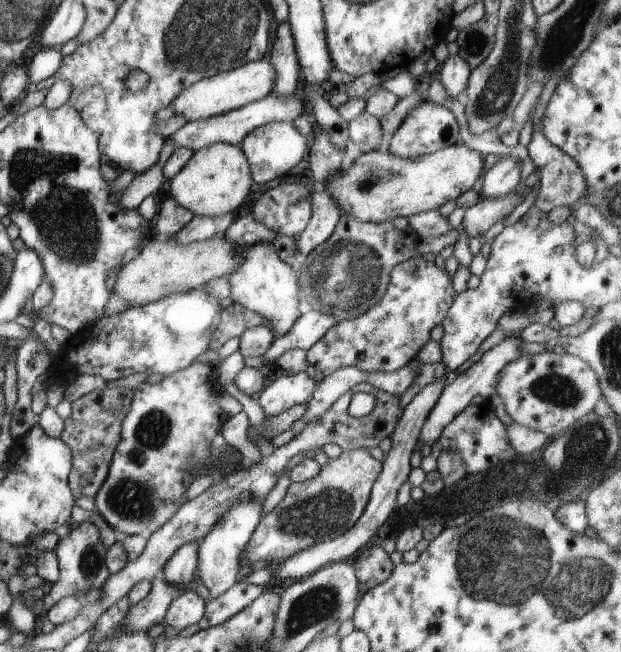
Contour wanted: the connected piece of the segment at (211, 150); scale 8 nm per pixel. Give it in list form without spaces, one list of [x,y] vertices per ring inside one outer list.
[[[214,143],[204,149],[193,151],[183,169],[169,181],[168,190],[175,203],[189,210],[193,216],[211,218],[227,212],[234,213],[248,195],[251,185],[249,164],[239,145]]]

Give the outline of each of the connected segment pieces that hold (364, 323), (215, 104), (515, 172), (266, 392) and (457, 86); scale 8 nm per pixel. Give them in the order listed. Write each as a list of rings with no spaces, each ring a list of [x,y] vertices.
[[[421,255],[413,256],[393,266],[385,294],[375,306],[359,318],[329,326],[315,345],[305,351],[307,365],[315,367],[318,377],[347,366],[367,373],[397,371],[415,359],[430,340],[431,329],[445,318],[455,296],[452,278],[445,271],[441,272],[434,262],[423,260]]]
[[[261,58],[239,68],[227,70],[223,73],[203,78],[187,88],[179,90],[175,98],[167,104],[173,110],[173,116],[181,116],[186,121],[197,121],[214,115],[219,115],[245,104],[256,102],[258,99],[269,95],[275,82],[275,72],[267,58]]]
[[[502,156],[499,162],[495,162],[487,170],[478,193],[481,199],[501,198],[501,196],[513,192],[519,182],[522,167],[517,161],[515,156]]]
[[[304,371],[281,376],[259,392],[257,404],[263,409],[264,417],[276,416],[292,405],[307,403],[317,381],[318,378],[311,378]]]
[[[448,56],[434,74],[439,79],[445,94],[452,99],[460,99],[464,93],[469,77],[470,67],[457,56]]]

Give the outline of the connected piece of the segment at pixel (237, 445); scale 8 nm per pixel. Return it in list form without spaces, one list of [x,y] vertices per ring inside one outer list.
[[[241,411],[234,416],[224,416],[220,426],[218,441],[222,441],[226,446],[235,448],[247,465],[257,464],[262,457],[258,446],[251,444],[245,436],[245,428],[249,426],[249,421],[245,412]]]

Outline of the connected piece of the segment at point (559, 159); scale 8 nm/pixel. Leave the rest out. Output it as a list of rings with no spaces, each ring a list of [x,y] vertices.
[[[541,127],[533,130],[531,141],[526,148],[527,155],[539,172],[539,179],[536,185],[537,196],[532,204],[537,210],[547,213],[553,208],[567,208],[573,202],[582,199],[587,186],[585,186],[585,178],[583,178],[579,166],[570,157],[567,157],[567,154],[547,142],[547,138],[541,134]]]

